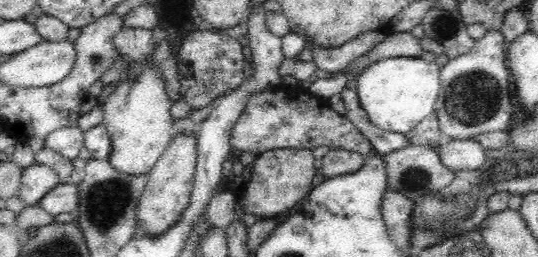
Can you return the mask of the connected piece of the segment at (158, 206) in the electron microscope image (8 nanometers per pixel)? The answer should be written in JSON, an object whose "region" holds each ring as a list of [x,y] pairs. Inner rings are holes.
{"region":[[[178,133],[170,139],[166,151],[148,173],[148,181],[137,205],[137,223],[146,227],[150,237],[164,233],[174,221],[180,219],[184,207],[190,201],[190,191],[194,185],[197,164],[197,136],[191,133]]]}

